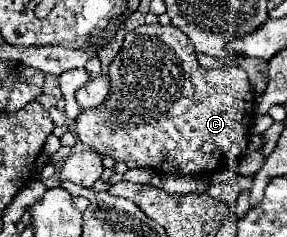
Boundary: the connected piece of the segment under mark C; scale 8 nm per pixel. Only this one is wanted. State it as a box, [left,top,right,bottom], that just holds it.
[75,25,255,175]

